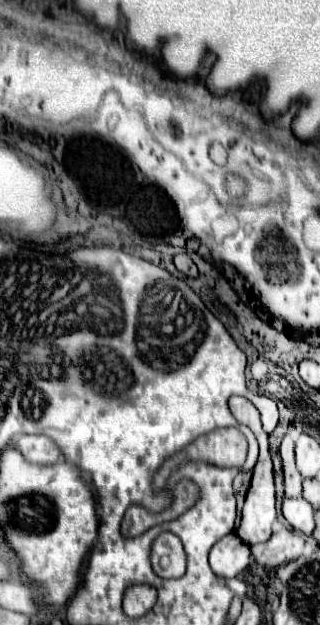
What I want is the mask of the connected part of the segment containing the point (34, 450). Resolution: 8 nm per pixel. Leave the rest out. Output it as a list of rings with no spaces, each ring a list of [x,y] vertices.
[[[22,435],[16,447],[34,465],[52,465],[60,459],[60,449],[44,435]]]

